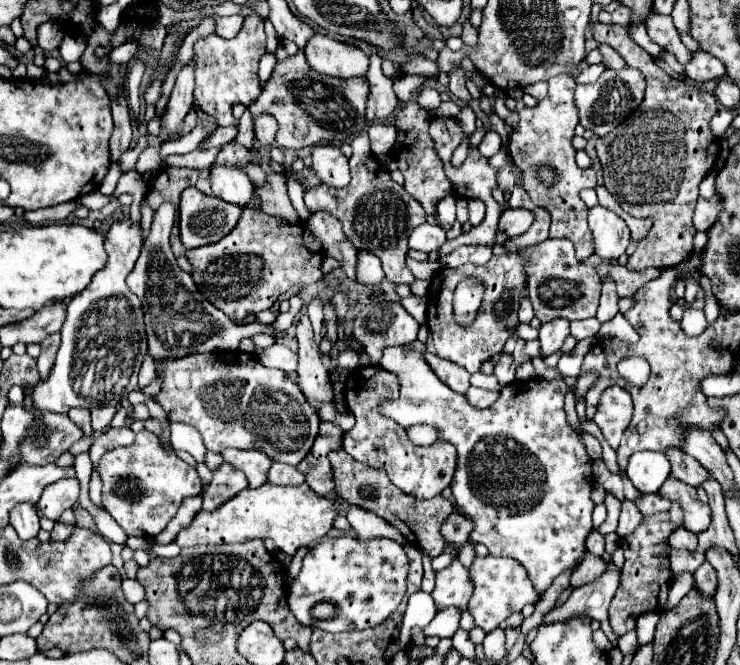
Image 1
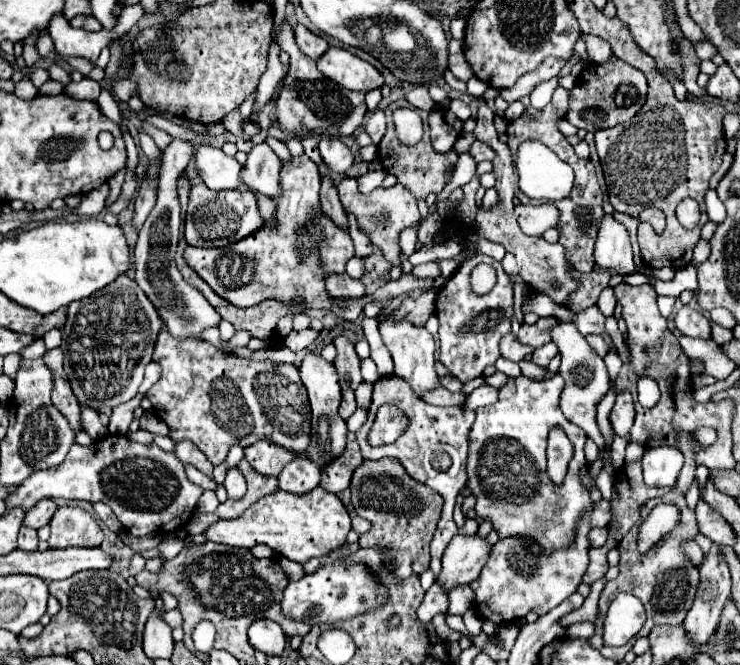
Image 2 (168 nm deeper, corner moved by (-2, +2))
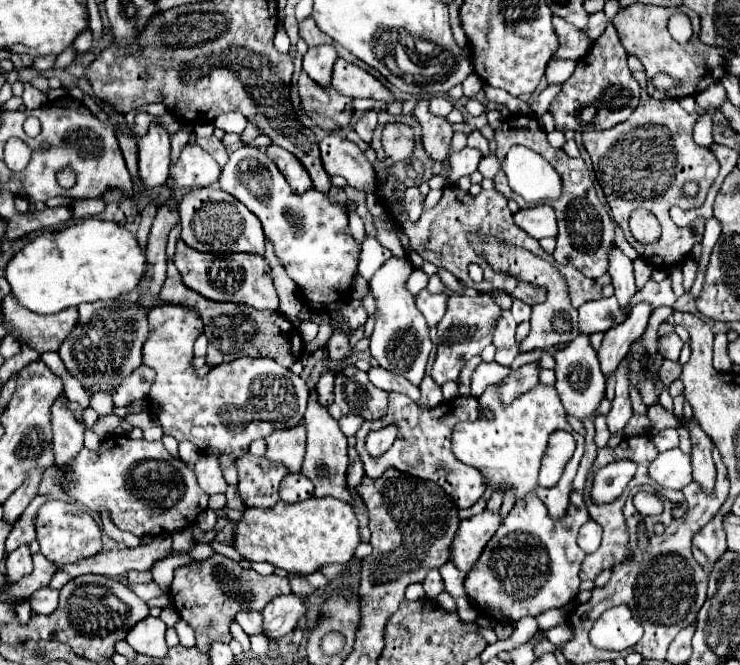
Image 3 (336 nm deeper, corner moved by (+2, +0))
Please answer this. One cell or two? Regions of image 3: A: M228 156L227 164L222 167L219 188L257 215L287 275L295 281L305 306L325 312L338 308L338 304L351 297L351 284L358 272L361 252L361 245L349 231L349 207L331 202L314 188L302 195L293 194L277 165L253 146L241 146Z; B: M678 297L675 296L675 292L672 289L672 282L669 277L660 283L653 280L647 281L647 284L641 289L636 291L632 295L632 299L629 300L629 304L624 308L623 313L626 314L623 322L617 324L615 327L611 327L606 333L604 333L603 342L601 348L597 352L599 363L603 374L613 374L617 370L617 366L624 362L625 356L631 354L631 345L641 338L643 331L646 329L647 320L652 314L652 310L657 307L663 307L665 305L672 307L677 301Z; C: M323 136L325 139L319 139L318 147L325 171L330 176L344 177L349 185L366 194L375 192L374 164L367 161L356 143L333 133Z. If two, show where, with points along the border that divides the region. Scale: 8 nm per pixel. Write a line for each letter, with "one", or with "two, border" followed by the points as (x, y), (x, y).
A: one
B: two, border (652, 309), (644, 301), (641, 301), (636, 303), (627, 314)
C: one

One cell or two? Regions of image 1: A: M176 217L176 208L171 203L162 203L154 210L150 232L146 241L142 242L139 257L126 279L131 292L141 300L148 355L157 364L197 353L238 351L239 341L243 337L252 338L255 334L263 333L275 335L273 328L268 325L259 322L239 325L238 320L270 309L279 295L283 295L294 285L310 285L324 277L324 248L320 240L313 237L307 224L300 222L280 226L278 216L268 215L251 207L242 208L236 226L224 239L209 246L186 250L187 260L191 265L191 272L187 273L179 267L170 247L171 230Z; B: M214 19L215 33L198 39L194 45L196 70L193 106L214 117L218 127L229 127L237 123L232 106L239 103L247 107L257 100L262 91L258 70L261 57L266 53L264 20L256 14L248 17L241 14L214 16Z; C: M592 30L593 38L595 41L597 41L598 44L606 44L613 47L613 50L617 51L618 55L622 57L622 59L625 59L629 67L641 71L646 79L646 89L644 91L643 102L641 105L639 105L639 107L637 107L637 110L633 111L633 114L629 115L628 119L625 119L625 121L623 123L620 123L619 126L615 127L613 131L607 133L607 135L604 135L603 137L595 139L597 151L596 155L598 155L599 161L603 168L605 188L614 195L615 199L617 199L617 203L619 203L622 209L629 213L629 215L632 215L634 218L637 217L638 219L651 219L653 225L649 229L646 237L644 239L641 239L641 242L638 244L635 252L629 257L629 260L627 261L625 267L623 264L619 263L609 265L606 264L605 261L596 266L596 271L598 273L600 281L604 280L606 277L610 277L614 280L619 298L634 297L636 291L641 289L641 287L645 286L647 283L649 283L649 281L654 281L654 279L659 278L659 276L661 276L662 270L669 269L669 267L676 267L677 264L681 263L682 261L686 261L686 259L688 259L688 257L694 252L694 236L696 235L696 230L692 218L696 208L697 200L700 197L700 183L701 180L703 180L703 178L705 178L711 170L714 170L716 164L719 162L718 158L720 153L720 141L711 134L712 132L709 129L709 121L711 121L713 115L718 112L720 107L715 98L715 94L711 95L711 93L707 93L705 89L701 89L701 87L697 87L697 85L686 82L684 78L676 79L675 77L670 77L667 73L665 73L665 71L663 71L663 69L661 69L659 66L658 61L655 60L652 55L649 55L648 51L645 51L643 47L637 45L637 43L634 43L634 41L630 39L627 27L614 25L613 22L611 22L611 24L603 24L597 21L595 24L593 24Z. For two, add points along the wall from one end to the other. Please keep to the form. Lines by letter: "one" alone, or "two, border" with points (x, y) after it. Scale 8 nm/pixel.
A: two, border (190, 273), (196, 288), (226, 316), (237, 322)
B: two, border (244, 17), (241, 28), (233, 37), (225, 38), (215, 34)
C: two, border (625, 266), (631, 269), (657, 267), (661, 270)

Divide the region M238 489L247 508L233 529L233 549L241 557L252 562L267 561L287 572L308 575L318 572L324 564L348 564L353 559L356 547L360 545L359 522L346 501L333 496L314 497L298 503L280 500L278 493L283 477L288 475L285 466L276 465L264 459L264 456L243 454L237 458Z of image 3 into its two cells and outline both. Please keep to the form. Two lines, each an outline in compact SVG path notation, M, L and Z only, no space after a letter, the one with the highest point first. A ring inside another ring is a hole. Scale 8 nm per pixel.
M243 454L237 458L238 489L247 508L269 508L280 501L278 493L283 477L288 475L285 466L276 465L264 456Z
M311 496L309 499L305 499L305 501L300 501L298 503L287 503L286 501L280 500L275 504L273 507L259 508L259 507L249 507L243 511L243 516L239 521L235 521L235 527L233 529L233 549L241 555L241 557L248 559L252 562L261 562L267 561L269 563L273 563L275 567L280 567L287 572L298 573L301 575L308 575L311 573L318 572L321 566L324 564L348 564L350 560L353 559L353 554L356 550L356 547L360 545L360 534L359 534L359 522L356 518L356 515L350 507L349 503L346 501L341 501L341 499L336 499L333 496L326 496L326 497L314 497Z

